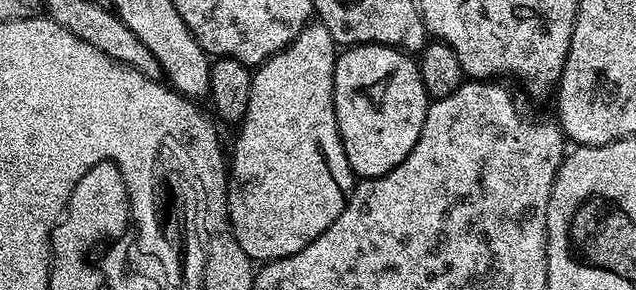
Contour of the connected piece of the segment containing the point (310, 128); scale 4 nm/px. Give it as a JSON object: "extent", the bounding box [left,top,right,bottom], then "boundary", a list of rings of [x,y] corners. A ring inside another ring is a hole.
{"extent":[227,23,355,263],"boundary":[[[310,23],[285,49],[270,57],[253,73],[251,99],[245,117],[239,122],[241,134],[233,141],[227,157],[227,219],[233,225],[239,247],[255,263],[278,261],[303,251],[345,209],[347,195],[353,192],[355,175],[347,163],[337,130],[333,106],[333,76],[339,46],[331,31],[320,23]]]}

